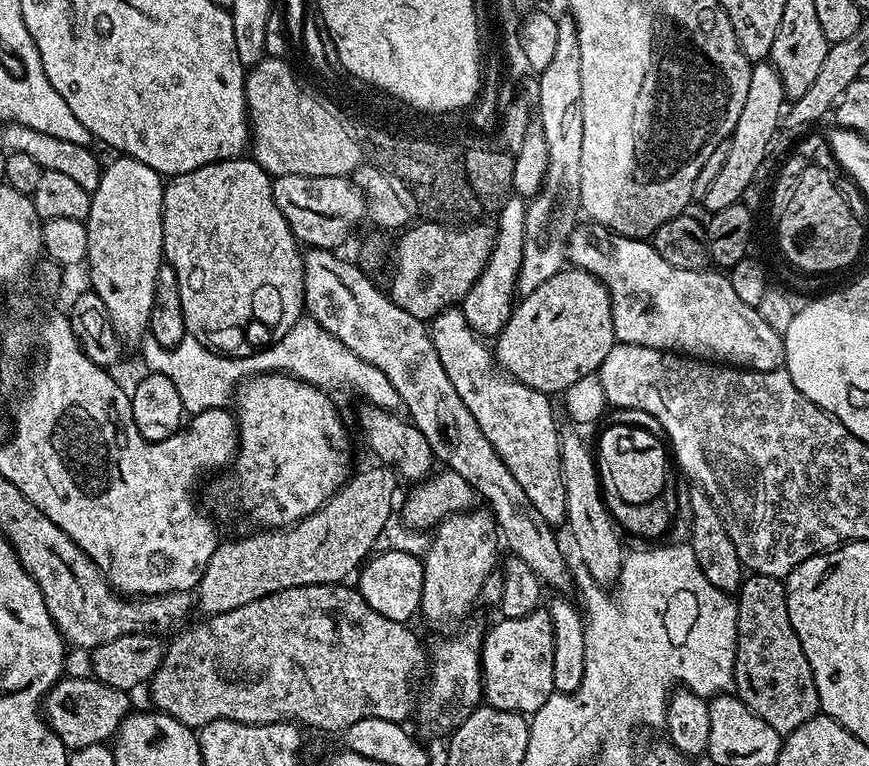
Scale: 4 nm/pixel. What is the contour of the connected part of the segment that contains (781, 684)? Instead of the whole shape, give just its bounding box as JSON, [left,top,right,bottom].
[732,575,820,734]

